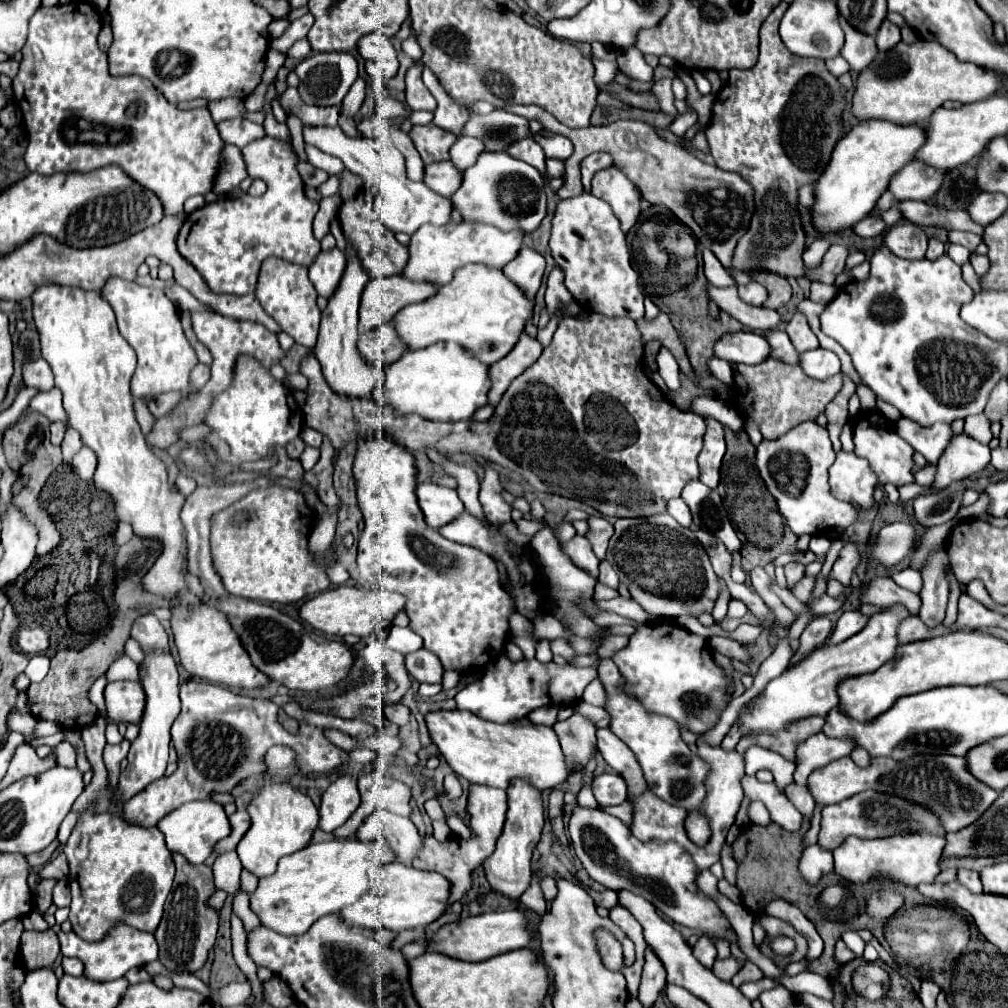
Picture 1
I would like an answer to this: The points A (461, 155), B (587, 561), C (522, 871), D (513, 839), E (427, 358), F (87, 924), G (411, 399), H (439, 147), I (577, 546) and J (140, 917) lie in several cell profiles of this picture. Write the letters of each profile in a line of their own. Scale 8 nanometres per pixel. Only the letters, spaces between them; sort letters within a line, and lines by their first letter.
A
B I
C D
E G
F J
H

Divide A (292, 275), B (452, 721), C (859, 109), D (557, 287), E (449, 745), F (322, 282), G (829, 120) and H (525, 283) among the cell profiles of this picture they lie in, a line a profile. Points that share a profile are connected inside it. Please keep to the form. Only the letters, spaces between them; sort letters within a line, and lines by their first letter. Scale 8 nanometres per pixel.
A
B E
C
D
F
G
H

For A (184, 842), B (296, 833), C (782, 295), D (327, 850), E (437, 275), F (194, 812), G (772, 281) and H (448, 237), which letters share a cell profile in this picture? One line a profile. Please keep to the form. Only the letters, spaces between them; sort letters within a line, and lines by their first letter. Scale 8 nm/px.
A F
B
C G
D
E H

